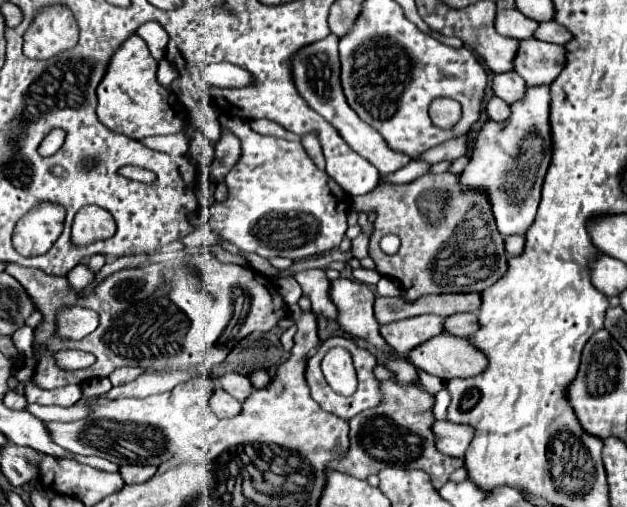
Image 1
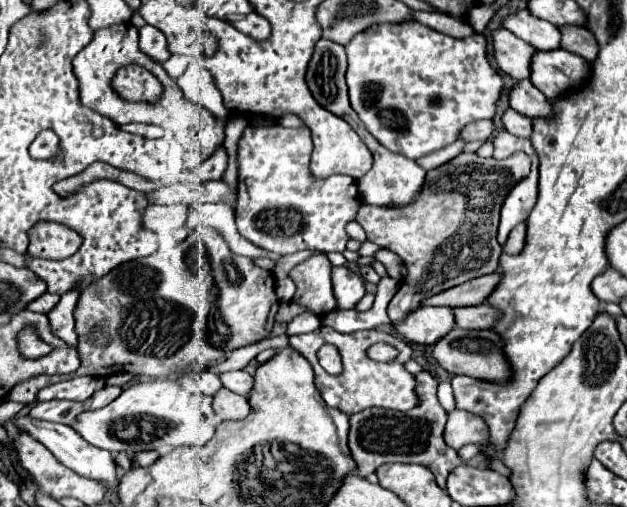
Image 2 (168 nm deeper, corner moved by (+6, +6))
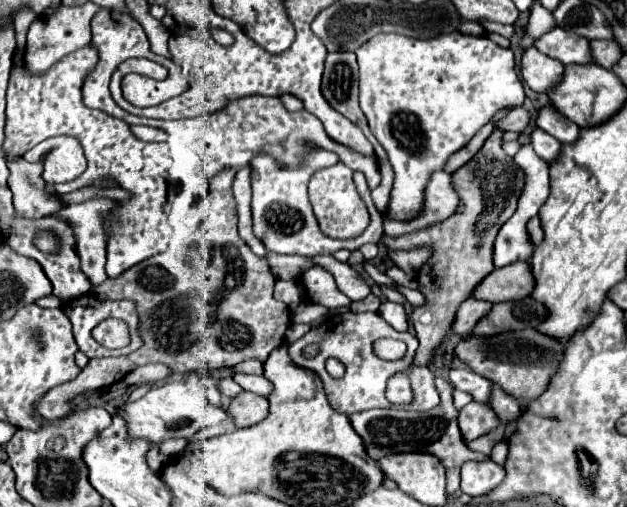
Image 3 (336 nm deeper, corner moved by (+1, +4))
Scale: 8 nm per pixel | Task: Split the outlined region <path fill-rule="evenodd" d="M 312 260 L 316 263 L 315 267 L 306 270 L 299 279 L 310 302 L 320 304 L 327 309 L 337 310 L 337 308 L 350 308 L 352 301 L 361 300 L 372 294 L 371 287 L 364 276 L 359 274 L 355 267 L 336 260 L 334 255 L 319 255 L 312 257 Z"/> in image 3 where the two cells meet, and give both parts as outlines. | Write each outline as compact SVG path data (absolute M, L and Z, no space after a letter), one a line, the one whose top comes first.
M319 255L312 257L312 260L320 268L325 268L333 275L338 290L349 297L351 301L361 300L372 294L371 287L364 276L359 274L355 267L336 260L334 255Z
M315 265L314 268L306 270L299 280L310 302L331 310L350 308L352 301L338 290L333 275L325 268Z

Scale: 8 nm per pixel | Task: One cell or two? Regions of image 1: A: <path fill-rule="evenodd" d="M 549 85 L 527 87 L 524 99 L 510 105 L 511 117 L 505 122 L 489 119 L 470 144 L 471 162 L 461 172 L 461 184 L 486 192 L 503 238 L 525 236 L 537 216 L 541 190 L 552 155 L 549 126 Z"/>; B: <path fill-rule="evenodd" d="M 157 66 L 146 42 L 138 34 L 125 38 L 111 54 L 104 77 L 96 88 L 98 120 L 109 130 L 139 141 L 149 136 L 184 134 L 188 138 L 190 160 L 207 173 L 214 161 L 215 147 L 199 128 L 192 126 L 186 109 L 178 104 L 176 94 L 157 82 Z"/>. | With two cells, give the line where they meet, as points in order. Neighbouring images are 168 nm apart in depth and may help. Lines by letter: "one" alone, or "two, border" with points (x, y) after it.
A: one
B: one

